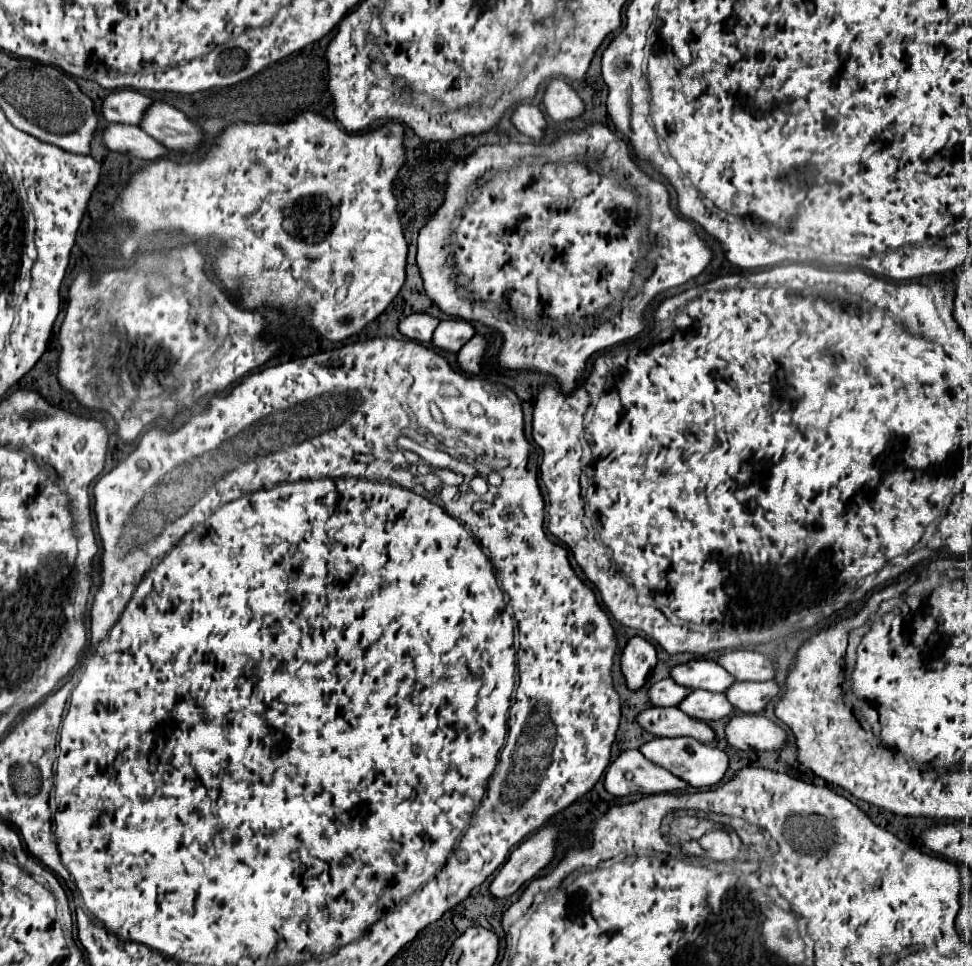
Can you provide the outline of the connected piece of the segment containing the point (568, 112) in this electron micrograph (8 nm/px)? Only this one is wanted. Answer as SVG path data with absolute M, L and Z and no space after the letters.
M553 77L547 83L545 95L543 95L543 105L553 121L567 121L575 119L583 113L583 101L575 93L575 89L561 77Z

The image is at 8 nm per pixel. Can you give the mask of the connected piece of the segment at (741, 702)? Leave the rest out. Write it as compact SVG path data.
M763 681L763 683L733 683L727 691L725 697L727 701L743 713L757 713L761 711L775 695L779 693L779 687L775 681Z

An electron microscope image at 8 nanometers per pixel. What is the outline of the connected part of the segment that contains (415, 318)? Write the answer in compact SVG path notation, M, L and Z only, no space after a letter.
M415 313L415 315L405 317L399 323L399 331L407 339L413 339L417 343L427 345L427 343L431 343L431 335L433 335L437 325L439 325L439 319L435 319L431 315L425 315L425 313Z

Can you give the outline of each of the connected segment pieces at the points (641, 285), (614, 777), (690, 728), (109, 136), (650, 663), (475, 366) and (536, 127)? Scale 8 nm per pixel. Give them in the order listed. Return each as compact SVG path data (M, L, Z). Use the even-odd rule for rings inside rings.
M591 123L591 125L587 125L587 129L581 129L581 131L567 131L567 133L563 133L561 137L557 137L557 141L555 141L555 143L549 143L549 145L515 145L515 155L513 155L513 151L511 151L511 149L507 149L507 147L503 149L503 147L493 147L493 145L481 145L481 147L477 147L477 149L475 149L475 153L471 153L467 159L463 159L463 161L455 163L455 165L449 169L449 173L447 173L447 183L445 183L445 197L443 197L443 199L445 199L445 203L441 203L441 207L435 211L435 215L433 215L433 217L427 221L427 225L419 231L419 239L417 239L417 267L419 267L419 271L421 271L423 287L425 287L427 297L429 297L429 299L431 299L431 301L433 301L433 303L443 311L443 313L455 315L455 317L465 319L465 321L481 321L483 325L487 325L487 327L495 327L495 329L501 333L501 337L503 337L503 345L501 345L501 349L499 349L499 353L497 353L497 363L499 363L499 367L503 367L503 369L513 369L513 371L527 369L527 371L537 371L537 373L541 373L541 375L549 375L549 377L553 377L553 379L557 381L557 385L559 385L559 389L561 389L563 393L569 393L569 391L573 391L573 389L577 387L577 381L579 381L579 377L583 375L583 371L587 369L587 361L589 361L589 357L591 357L593 353L603 351L603 349L607 349L607 347L613 347L613 345L617 345L617 343L623 343L623 341L627 341L627 339L631 339L631 337L639 335L639 333L645 329L645 311L647 311L647 307L651 305L651 301L653 301L659 293L663 293L663 291L667 291L667 289L671 289L671 287L683 285L683 283L687 283L689 279L697 277L697 275L699 275L699 273L703 273L703 269L711 263L711 259L713 259L713 251L711 251L711 247L707 245L707 241L699 237L699 233L695 231L695 225L693 225L691 221L677 217L676 211L669 207L670 195L666 186L646 174L639 167L638 162L633 159L630 150L629 143L624 140L624 138L619 137L619 135L617 135L617 133L613 131L607 123ZM449 219L453 219L453 221L455 221L455 223L453 223L455 227L451 229L451 241L449 241ZM445 243L449 243L449 245L451 245L451 251L453 251L451 265L453 265L453 267L455 267L455 271L457 271L459 285L461 285L463 289L467 289L467 293L469 293L465 299L461 299L461 297L457 295L457 287L453 287L453 271L449 271L449 263L445 263L445 259L449 259L449 255L445 255ZM655 247L661 247L661 249L659 249L661 253L659 253L657 261L653 263L653 261L649 259L649 251L653 251ZM495 311L499 311L499 313L503 313L503 315L509 315L509 323L507 323L507 319L505 319L505 323L503 323L503 321L499 321L499 319L495 319L495 317L493 317L493 313L495 313ZM607 311L611 311L611 313L613 313L613 317L609 317L609 319L607 319L607 317L605 317L605 313L607 313ZM525 321L533 323L537 329L529 329L529 327L525 325Z
M627 749L623 751L605 773L605 789L615 797L625 797L633 793L653 795L653 793L669 793L683 791L689 785L663 767L649 763L641 751Z
M647 707L637 713L635 721L641 729L657 737L693 737L701 743L715 741L707 723L681 713L677 707Z
M107 123L101 131L103 145L111 151L129 153L133 157L155 161L163 155L167 155L167 147L157 143L153 137L145 135L141 127L137 125L125 125L125 123Z
M635 635L623 647L619 661L621 661L621 671L627 679L627 687L639 689L645 683L649 671L655 667L657 653L647 639Z
M475 335L473 339L469 339L457 353L457 365L463 373L471 373L477 375L479 367L481 367L481 357L485 353L487 341L479 335Z
M533 103L517 105L513 115L511 115L511 121L521 133L525 133L525 135L529 135L533 139L543 137L545 119L543 119L543 113L541 113L541 109L537 105L533 105Z

